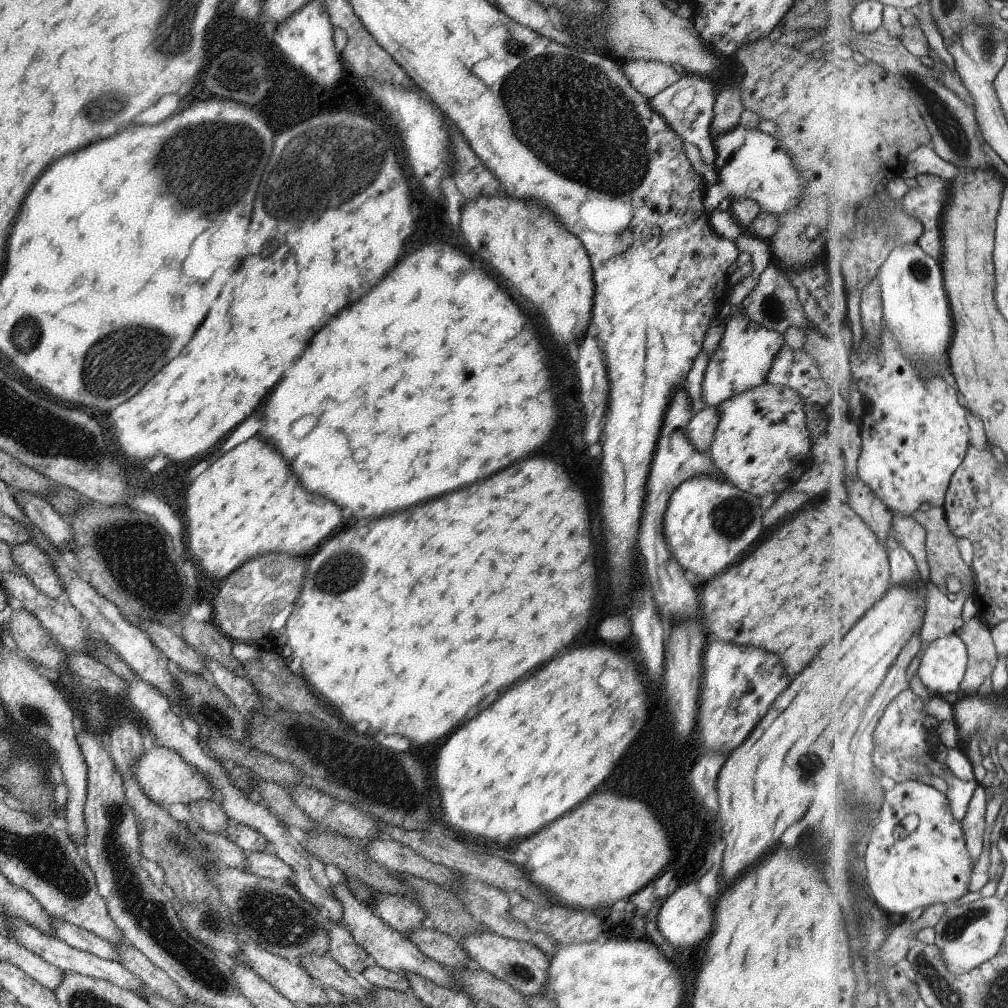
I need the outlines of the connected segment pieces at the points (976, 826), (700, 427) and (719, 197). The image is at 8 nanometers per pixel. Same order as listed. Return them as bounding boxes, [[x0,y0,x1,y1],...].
[[964,784,989,862],[685,406,718,453],[702,124,804,215]]

